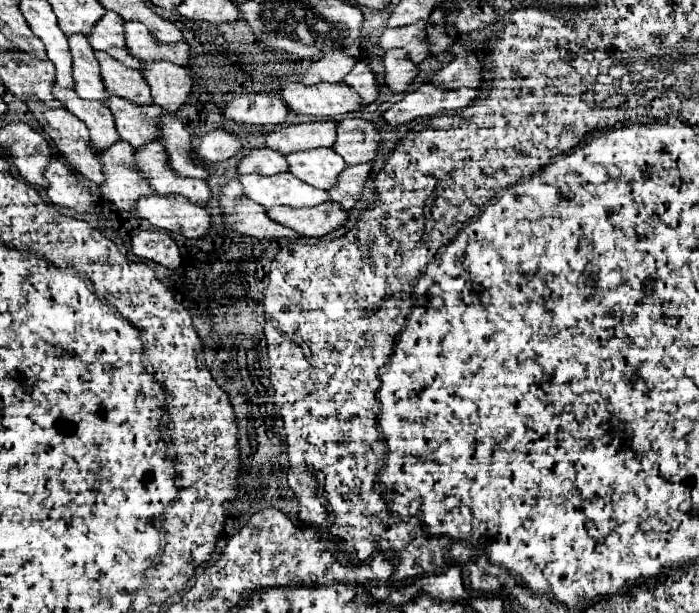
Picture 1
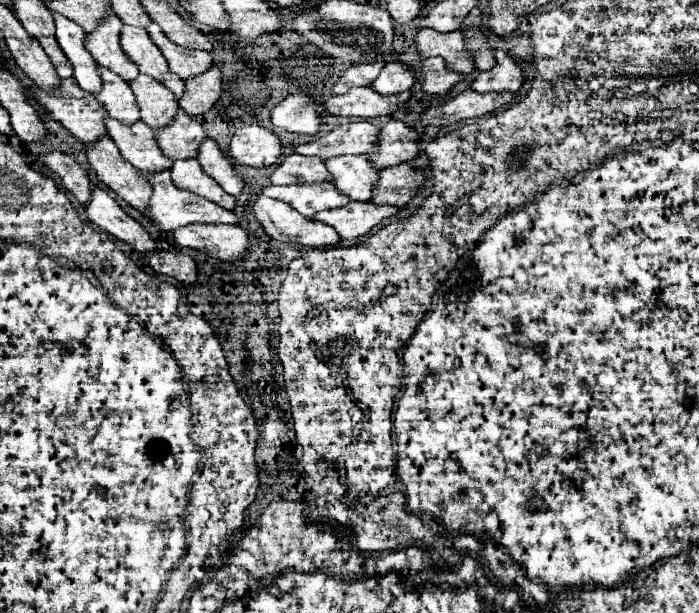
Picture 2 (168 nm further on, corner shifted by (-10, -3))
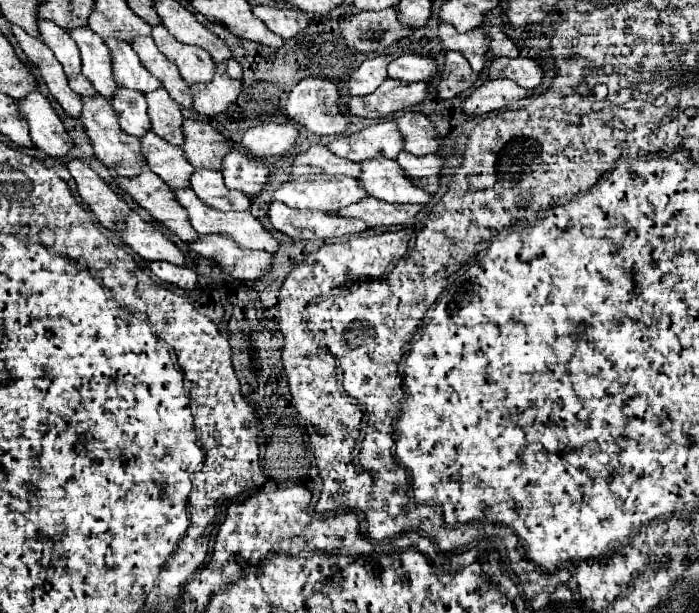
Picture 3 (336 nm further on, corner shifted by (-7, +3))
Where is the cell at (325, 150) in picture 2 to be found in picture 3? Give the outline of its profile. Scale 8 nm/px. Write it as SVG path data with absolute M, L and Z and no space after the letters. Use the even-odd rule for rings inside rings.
M386 120L374 126L368 126L356 134L342 134L334 138L328 148L342 158L352 162L364 162L368 158L396 158L404 148L404 136L400 134L394 120Z

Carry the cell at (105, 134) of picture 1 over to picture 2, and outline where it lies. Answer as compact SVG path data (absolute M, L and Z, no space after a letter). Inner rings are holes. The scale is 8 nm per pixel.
M105 118L105 128L109 138L117 144L121 156L135 168L157 172L171 166L171 160L165 158L157 148L153 130L143 124L143 120L127 126L119 124L119 120L115 118Z

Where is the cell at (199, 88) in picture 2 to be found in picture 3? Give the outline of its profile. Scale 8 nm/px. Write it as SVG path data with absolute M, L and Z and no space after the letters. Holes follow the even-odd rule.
M236 60L218 64L214 80L192 86L194 110L202 116L222 114L242 92L242 66Z

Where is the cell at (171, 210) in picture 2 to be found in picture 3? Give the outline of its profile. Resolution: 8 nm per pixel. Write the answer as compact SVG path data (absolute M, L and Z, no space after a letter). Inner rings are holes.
M190 188L188 190L174 190L174 194L176 194L178 202L186 208L190 222L198 234L224 234L224 236L232 238L238 246L244 246L246 250L266 250L270 254L274 254L278 250L278 240L250 212L218 212L218 210L206 206Z

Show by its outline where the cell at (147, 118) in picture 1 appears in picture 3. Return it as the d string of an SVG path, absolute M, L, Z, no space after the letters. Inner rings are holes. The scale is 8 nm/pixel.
M184 120L184 152L192 166L204 166L208 170L220 170L220 158L232 150L228 140L208 122Z

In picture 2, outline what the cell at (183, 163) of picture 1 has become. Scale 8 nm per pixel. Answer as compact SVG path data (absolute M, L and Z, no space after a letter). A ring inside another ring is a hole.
M207 138L199 146L197 160L199 160L203 172L207 172L227 194L239 196L239 192L243 190L243 180L235 174L233 162L223 156L223 152L219 150L219 146L213 140Z

